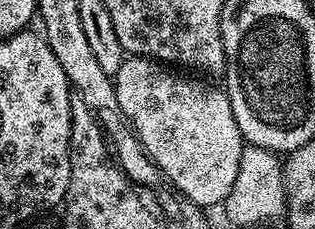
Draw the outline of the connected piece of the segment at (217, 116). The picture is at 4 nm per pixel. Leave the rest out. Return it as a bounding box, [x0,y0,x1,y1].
[112,57,243,208]

